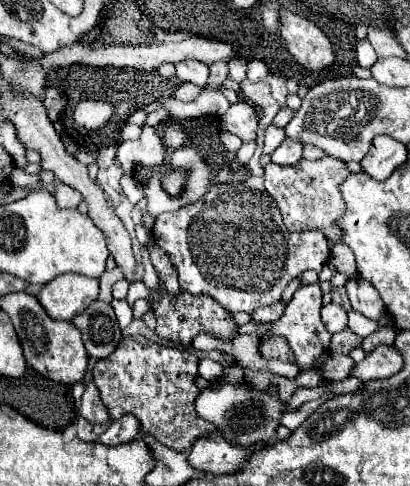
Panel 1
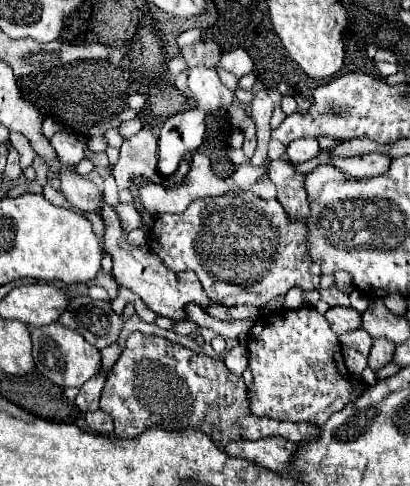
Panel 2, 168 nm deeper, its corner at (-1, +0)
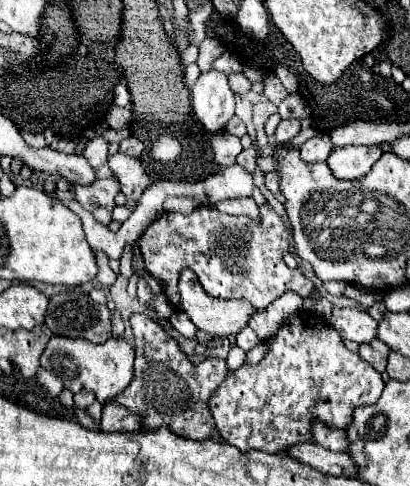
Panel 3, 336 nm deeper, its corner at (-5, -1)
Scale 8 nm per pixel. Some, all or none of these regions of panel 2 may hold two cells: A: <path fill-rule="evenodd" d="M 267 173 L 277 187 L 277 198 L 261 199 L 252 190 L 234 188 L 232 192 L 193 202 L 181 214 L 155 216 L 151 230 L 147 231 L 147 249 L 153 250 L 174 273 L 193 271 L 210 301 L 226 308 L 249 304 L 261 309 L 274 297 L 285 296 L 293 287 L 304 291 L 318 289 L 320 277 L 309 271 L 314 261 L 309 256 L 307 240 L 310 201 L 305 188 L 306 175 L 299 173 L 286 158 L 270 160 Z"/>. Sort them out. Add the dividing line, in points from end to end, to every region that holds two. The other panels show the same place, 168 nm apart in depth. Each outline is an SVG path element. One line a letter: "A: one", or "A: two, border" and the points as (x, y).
A: two, border (277, 198), (276, 200), (291, 222), (305, 224)

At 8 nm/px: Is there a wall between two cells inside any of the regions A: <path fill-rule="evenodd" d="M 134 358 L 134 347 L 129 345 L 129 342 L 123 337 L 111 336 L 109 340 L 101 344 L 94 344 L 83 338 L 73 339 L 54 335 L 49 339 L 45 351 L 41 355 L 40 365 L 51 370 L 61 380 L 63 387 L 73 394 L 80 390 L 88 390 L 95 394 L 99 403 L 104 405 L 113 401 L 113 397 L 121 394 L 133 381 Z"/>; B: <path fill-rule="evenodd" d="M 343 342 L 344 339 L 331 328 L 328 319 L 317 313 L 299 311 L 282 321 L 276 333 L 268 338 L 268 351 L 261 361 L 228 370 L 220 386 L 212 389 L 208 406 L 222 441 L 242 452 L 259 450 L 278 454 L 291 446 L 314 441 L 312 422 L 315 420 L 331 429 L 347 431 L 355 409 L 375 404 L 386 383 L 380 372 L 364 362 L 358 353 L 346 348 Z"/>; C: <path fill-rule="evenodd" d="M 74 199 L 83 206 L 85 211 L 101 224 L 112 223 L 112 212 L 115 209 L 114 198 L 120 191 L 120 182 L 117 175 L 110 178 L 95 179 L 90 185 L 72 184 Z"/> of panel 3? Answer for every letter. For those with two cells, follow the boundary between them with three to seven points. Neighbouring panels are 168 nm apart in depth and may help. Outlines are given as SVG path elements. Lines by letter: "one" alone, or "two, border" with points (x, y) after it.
A: one
B: one
C: one

